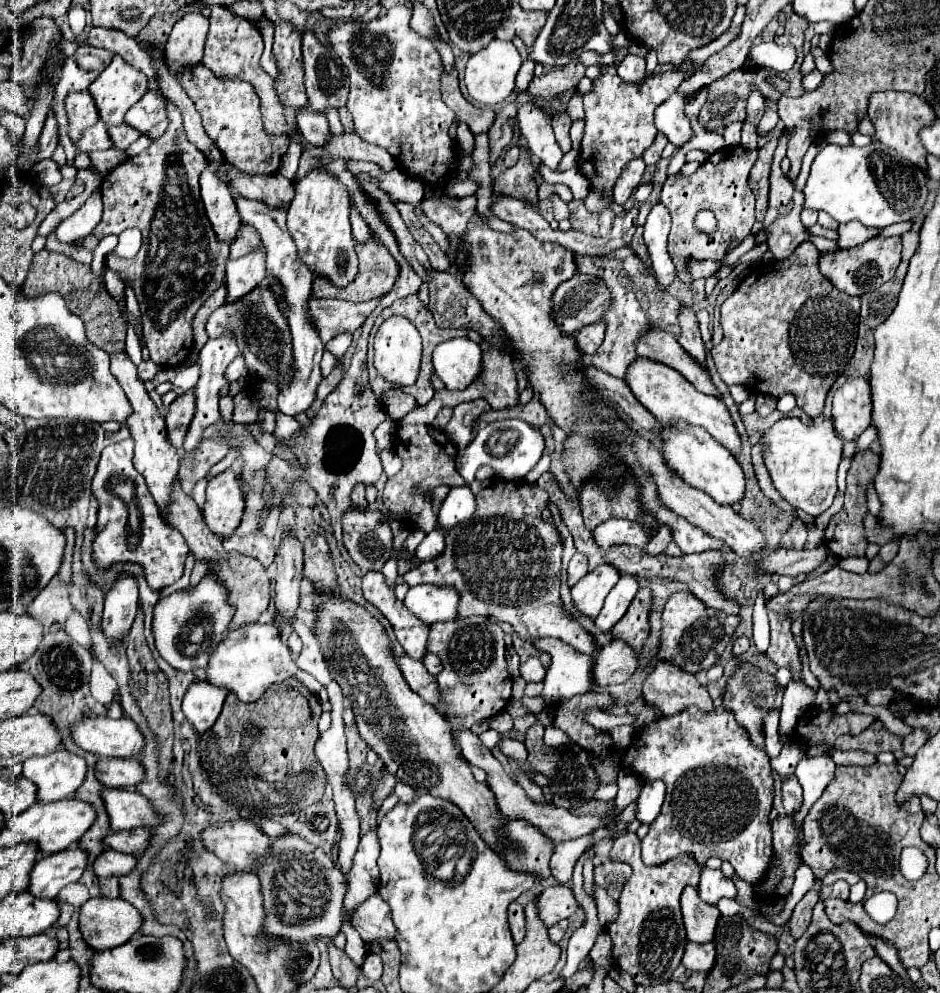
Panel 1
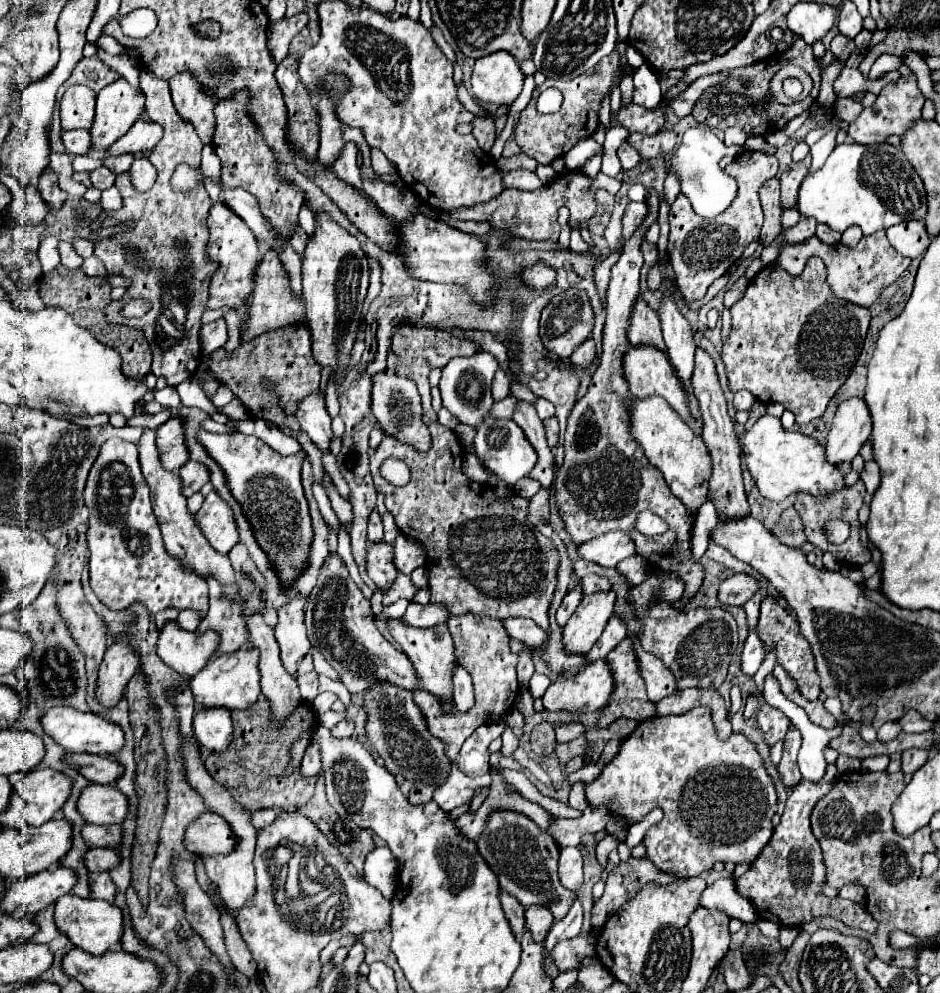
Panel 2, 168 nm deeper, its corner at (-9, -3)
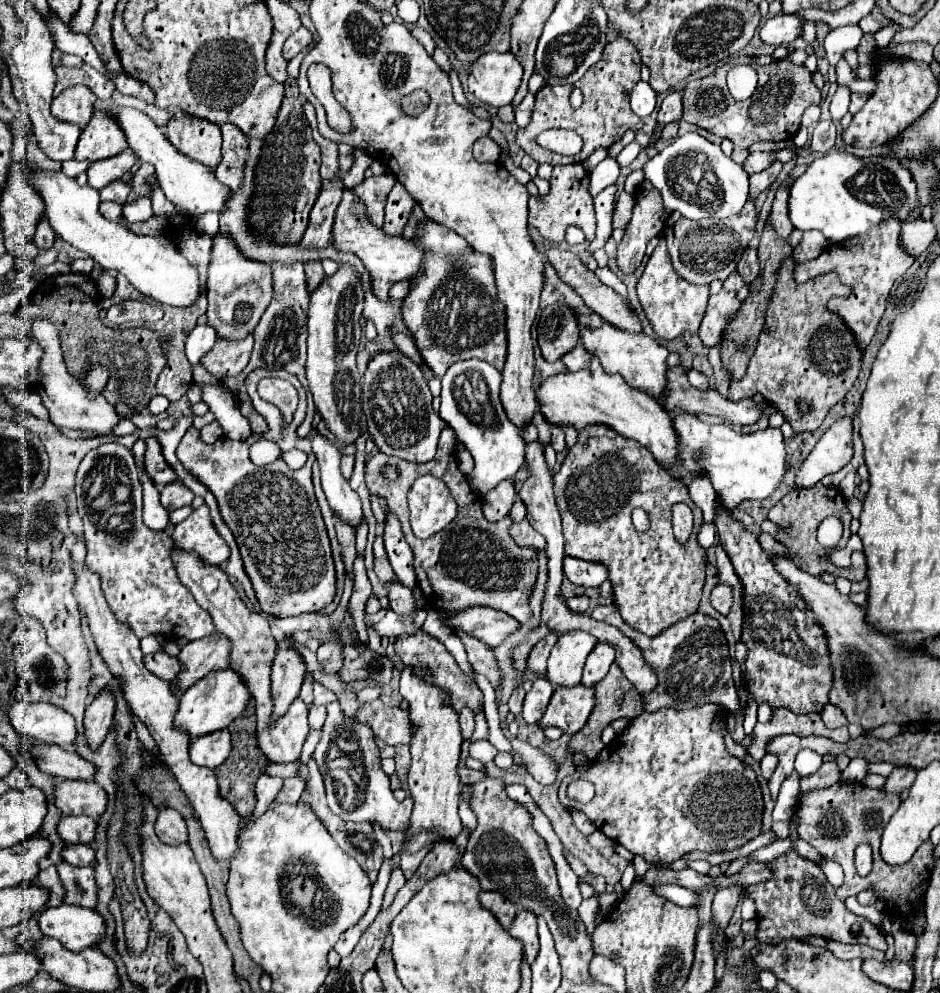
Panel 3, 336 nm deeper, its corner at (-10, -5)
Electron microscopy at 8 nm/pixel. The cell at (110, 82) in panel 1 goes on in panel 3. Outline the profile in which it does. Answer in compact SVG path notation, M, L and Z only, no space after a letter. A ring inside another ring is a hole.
M96 110L88 128L82 130L76 148L76 160L102 160L116 156L126 148L126 134L118 120L106 110Z

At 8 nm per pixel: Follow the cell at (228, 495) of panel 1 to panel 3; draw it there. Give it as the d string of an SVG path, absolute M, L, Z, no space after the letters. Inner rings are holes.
M206 504L196 508L186 520L174 526L172 540L180 548L186 548L196 552L198 556L204 556L204 560L212 564L222 564L230 556L230 548L214 528L210 510Z

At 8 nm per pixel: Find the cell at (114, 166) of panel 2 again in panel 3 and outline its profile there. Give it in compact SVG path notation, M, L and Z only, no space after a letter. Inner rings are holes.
M114 180L114 182L110 182L108 186L104 186L100 190L100 198L102 200L114 200L118 204L124 204L128 194L130 194L130 186L124 180Z

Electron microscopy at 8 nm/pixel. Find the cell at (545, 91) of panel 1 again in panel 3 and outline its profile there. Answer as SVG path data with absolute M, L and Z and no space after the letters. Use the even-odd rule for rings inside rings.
M614 38L608 46L606 46L606 56L602 56L602 60L598 64L594 64L594 68L590 68L590 72L586 72L586 76L574 84L582 90L584 94L584 104L578 110L570 108L568 96L572 86L550 86L546 84L538 94L536 94L536 104L532 110L532 118L528 122L526 128L518 128L516 132L516 142L518 146L532 156L538 164L574 164L574 162L582 162L586 160L598 146L612 146L618 138L622 138L622 134L632 128L634 132L642 128L642 120L630 110L630 92L634 88L634 84L640 80L640 66L642 60L638 56L638 50L634 48L634 44L630 40L624 38ZM550 128L566 128L566 130L574 130L576 134L582 136L584 146L580 150L580 154L576 156L560 156L552 150L542 148L540 144L536 144L536 136L544 130Z

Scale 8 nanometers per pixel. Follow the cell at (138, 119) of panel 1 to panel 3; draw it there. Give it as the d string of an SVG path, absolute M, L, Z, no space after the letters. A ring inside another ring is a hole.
M126 148L122 150L120 154L108 158L108 160L96 160L90 164L88 168L88 184L96 190L104 188L106 184L110 184L112 180L118 180L122 178L134 164L136 164L138 156L132 148Z

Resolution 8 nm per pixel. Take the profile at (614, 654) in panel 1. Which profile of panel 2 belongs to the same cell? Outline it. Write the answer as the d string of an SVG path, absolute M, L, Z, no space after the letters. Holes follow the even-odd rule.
M605 660L585 666L577 676L559 678L545 696L543 706L549 712L595 712L603 708L613 692L613 678Z

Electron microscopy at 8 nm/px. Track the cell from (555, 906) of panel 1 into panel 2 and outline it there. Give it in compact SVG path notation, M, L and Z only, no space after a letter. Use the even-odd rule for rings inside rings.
M529 906L525 910L525 924L527 924L527 930L533 934L533 940L541 942L553 924L553 916L551 916L549 908Z

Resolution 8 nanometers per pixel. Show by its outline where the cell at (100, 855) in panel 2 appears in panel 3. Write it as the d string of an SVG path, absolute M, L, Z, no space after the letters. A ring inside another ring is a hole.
M76 844L66 846L66 850L62 850L62 858L72 866L92 866L96 862L96 852L88 844Z

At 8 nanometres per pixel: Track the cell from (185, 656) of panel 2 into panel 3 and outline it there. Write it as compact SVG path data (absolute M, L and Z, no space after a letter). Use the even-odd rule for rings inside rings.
M156 652L156 654L144 656L144 664L150 672L160 676L162 680L174 680L174 676L178 676L182 672L182 664L180 664L178 656L170 656L166 652Z

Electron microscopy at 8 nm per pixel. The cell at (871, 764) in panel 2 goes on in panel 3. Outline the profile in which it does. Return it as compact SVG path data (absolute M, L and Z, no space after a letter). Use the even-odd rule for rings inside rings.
M854 758L846 770L842 770L844 782L862 782L868 774L868 762L862 758Z

